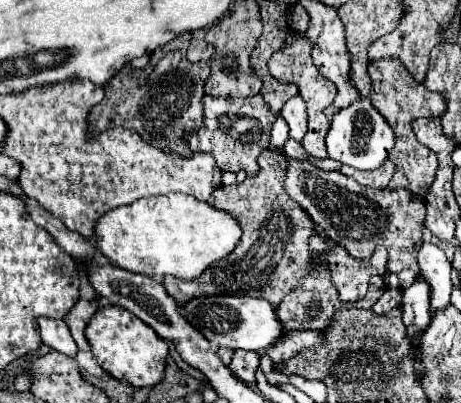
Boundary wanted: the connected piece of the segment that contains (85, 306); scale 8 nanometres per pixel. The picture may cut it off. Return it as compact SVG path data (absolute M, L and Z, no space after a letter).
M79 300L65 316L65 322L67 322L79 350L91 350L91 346L85 338L85 326L97 308L99 308L99 304L95 304L95 300Z

